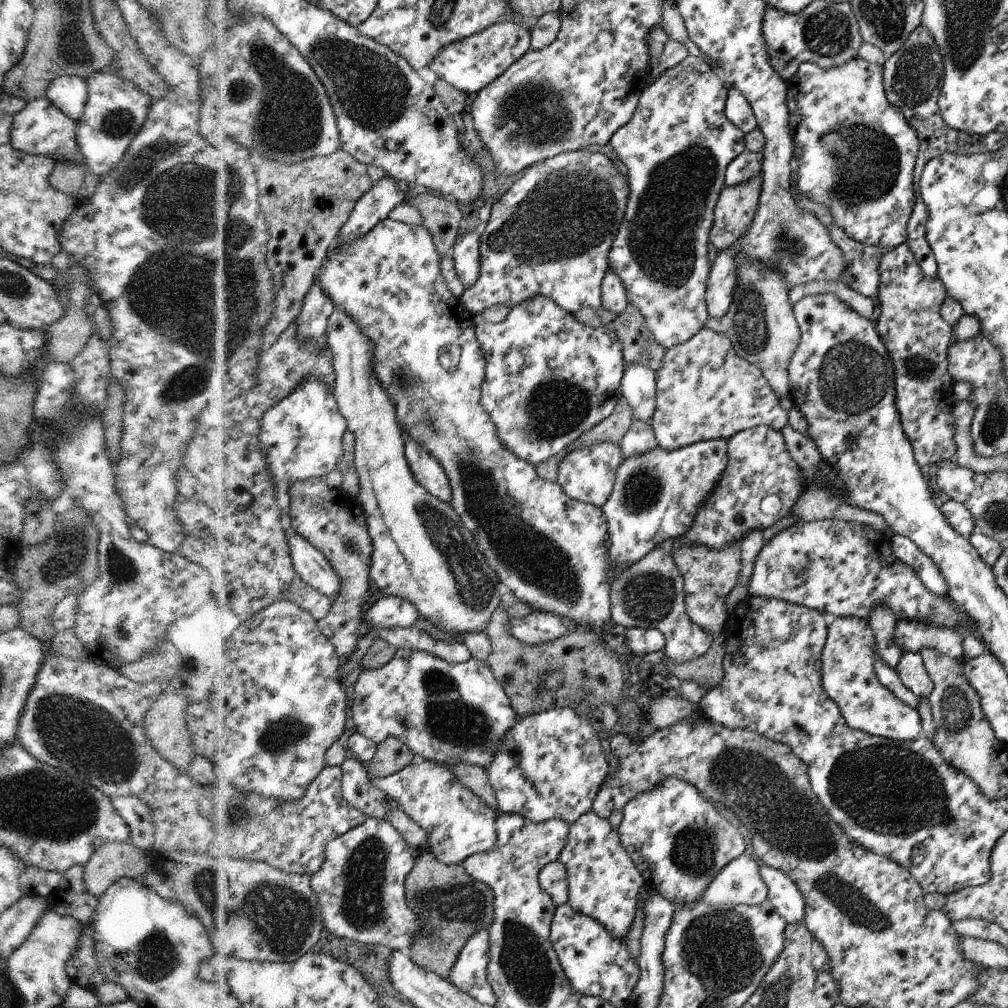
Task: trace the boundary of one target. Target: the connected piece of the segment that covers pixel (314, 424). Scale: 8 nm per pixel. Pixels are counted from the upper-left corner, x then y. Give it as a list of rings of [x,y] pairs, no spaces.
[[[314,376],[284,402],[271,408],[261,420],[261,424],[259,437],[276,488],[280,488],[282,482],[287,482],[290,491],[298,482],[326,477],[339,468],[346,454],[345,435],[349,429],[348,419],[341,413],[335,394]]]

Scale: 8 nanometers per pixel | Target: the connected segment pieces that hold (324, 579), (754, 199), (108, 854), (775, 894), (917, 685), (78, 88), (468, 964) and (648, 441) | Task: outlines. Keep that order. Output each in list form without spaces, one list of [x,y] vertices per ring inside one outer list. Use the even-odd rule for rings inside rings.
[[[290,524],[287,530],[296,570],[312,586],[333,599],[338,598],[342,592],[344,578],[336,572],[336,568],[328,560],[326,554],[316,548],[312,542],[308,542],[296,526]]]
[[[758,176],[738,184],[725,186],[716,207],[715,227],[712,228],[711,241],[718,250],[734,246],[740,236],[748,230],[759,211],[760,195],[763,194],[764,176]]]
[[[130,838],[122,842],[106,842],[96,849],[90,860],[84,865],[83,882],[86,890],[90,894],[94,894],[96,898],[100,898],[118,878],[142,878],[145,872],[151,868],[157,861],[151,853],[144,852],[140,848],[134,846],[134,842]]]
[[[768,865],[760,868],[760,876],[763,876],[770,889],[767,901],[787,924],[803,922],[807,912],[807,901],[792,877]]]
[[[903,653],[900,662],[894,668],[894,672],[898,674],[900,682],[918,697],[928,697],[935,688],[935,683],[923,663],[921,653]]]
[[[68,75],[55,78],[48,86],[45,97],[76,123],[82,118],[86,108],[86,79]]]
[[[478,930],[468,938],[452,971],[451,981],[480,1003],[496,1006],[496,998],[488,982],[489,930]]]
[[[635,418],[632,419],[632,426],[628,428],[628,432],[621,442],[623,460],[632,458],[632,456],[648,454],[657,445],[655,431],[651,427],[651,423]]]

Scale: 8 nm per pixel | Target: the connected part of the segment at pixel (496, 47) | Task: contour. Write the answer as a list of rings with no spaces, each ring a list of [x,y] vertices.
[[[514,19],[510,22],[492,24],[483,31],[444,48],[444,52],[432,62],[429,68],[435,71],[438,78],[454,84],[466,94],[477,94],[482,88],[498,79],[512,63],[518,62],[519,58],[529,51],[531,48],[529,24],[529,22]]]

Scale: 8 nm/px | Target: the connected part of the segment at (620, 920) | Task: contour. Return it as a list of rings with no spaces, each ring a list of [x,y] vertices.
[[[590,810],[570,826],[568,844],[559,856],[567,870],[568,903],[576,912],[595,917],[614,938],[624,942],[636,916],[640,888],[646,884],[643,873],[620,844],[619,832],[612,828],[607,818]]]

